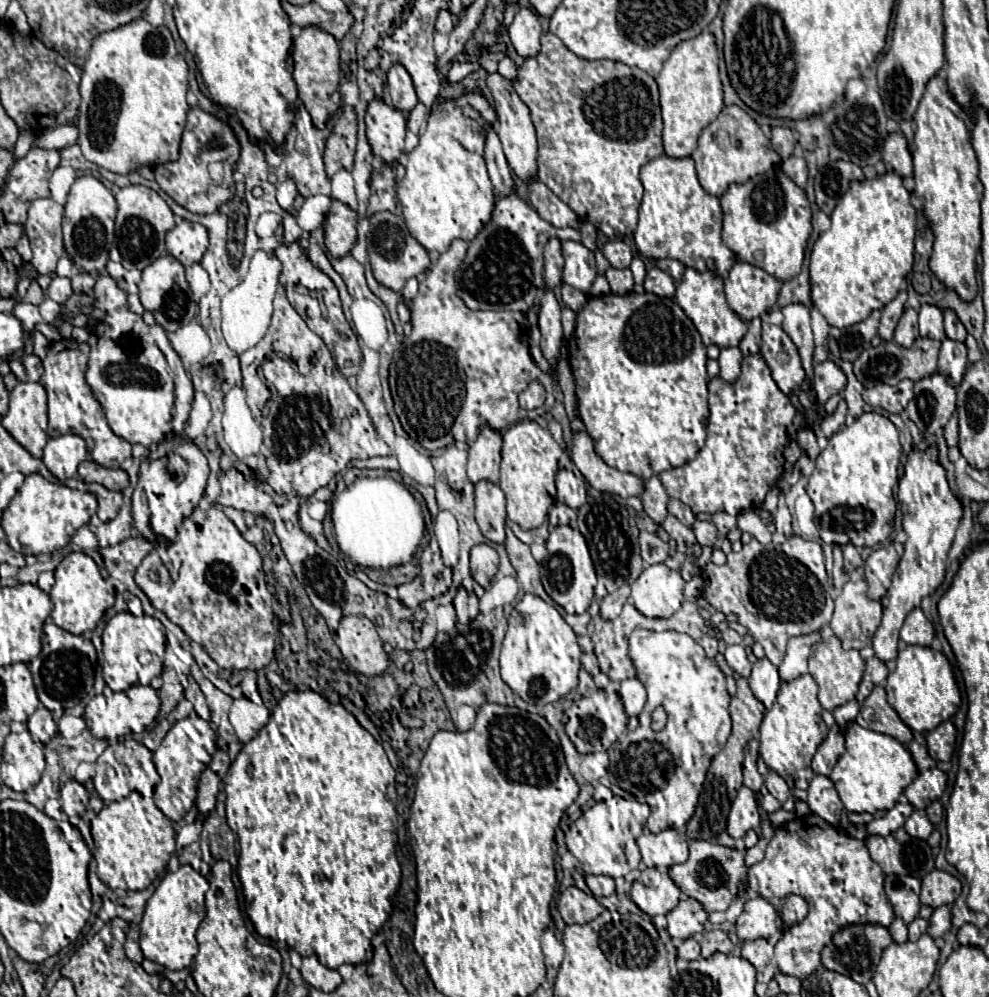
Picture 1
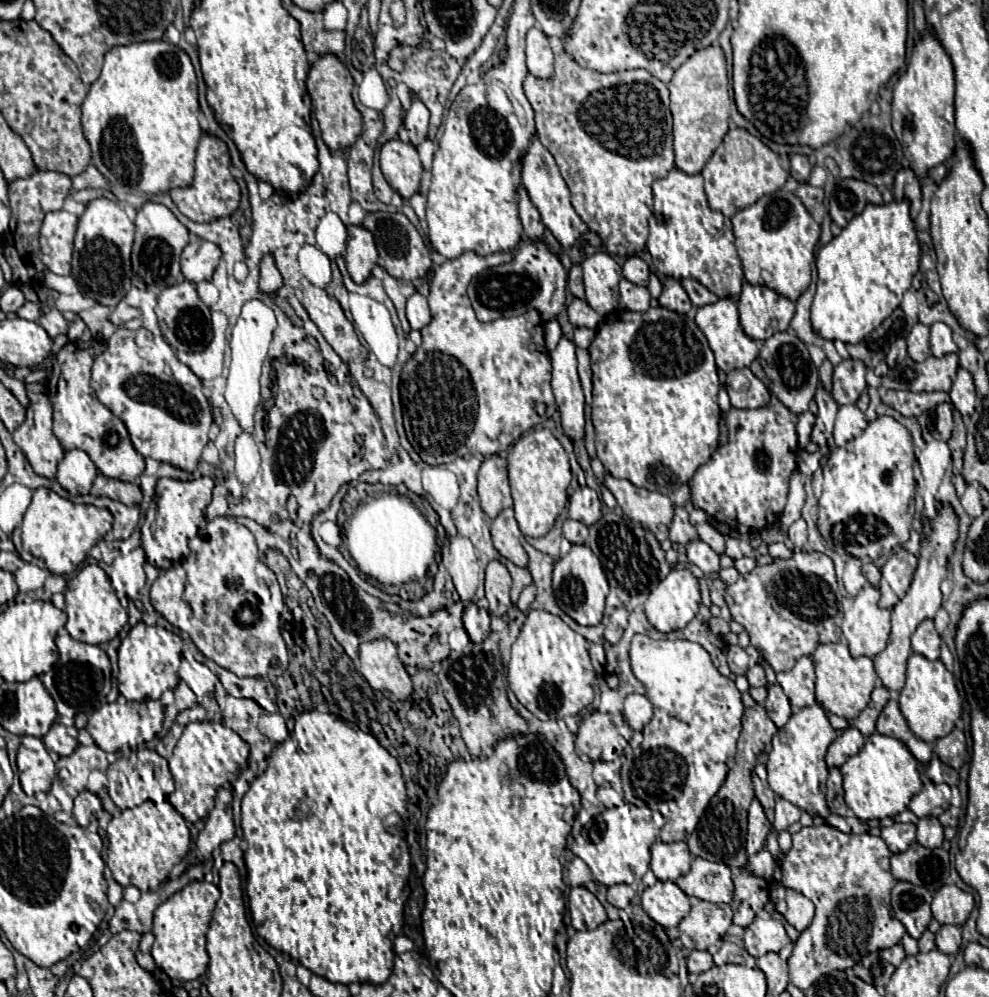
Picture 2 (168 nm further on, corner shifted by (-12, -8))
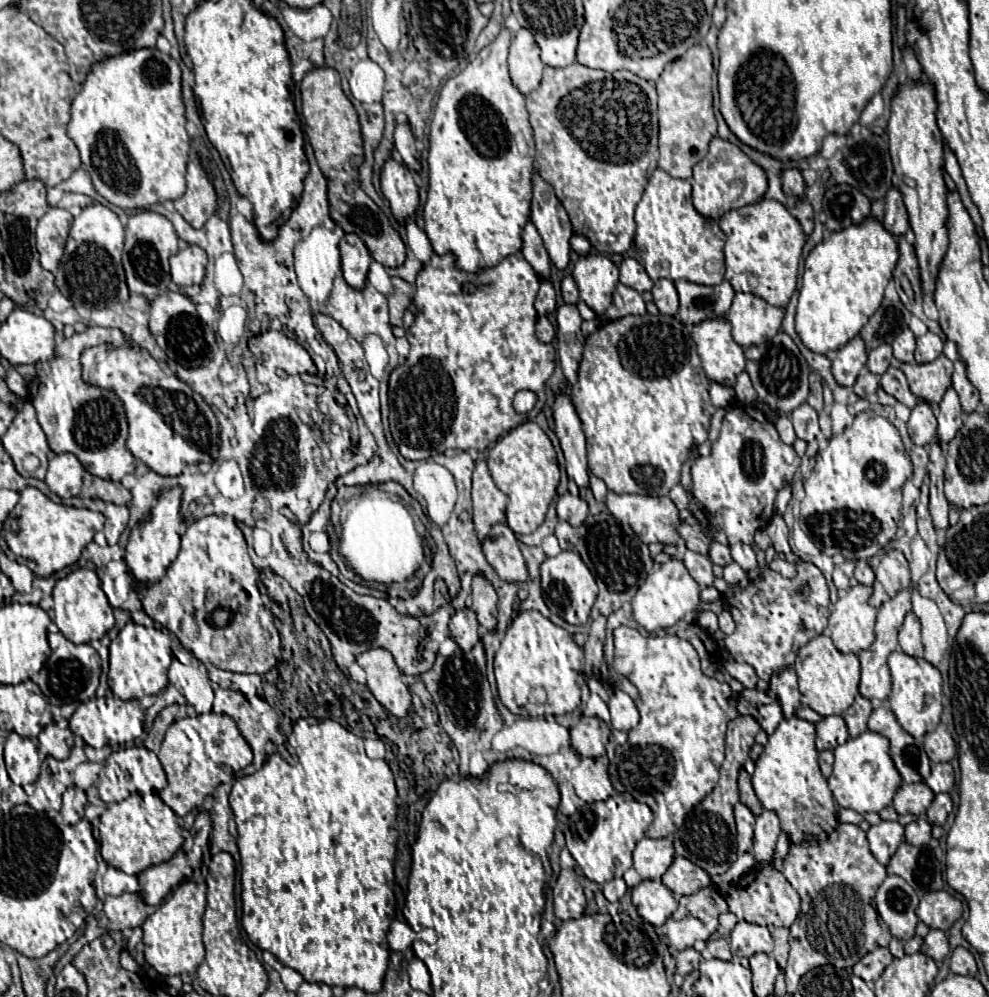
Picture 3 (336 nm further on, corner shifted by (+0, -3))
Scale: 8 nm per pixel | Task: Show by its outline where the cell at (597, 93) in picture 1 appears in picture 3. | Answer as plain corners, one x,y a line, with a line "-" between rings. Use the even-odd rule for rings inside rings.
572,63
564,69
546,67
540,87
526,95
526,109
534,129
540,175
554,187
556,197
570,215
574,231
588,237
598,253
626,253
636,231
634,209
648,177
658,167
656,87
626,69
608,73
588,69
580,63

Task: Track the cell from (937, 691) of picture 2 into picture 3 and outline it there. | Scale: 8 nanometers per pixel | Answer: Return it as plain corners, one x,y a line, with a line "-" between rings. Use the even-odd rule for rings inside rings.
894,651
888,657
888,667
892,673
892,691
888,697
888,705
892,713
896,715
898,723
902,725
904,731
908,731
912,737
920,739
936,725
940,723
942,715
942,677
940,671
928,663
926,659
916,659
910,657
902,651

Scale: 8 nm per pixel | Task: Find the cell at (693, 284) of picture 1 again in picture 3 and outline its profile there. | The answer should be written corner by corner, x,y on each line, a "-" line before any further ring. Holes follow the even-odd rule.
704,319
692,325
692,337
698,345
698,355
706,377
732,387
736,381
736,375
744,371
744,353
742,353
742,347
730,335
730,323
726,319

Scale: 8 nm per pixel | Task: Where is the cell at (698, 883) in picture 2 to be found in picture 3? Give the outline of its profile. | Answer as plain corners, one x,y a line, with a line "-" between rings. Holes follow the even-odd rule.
676,855
668,871
662,875
662,881
668,889
672,889
674,895
692,895
704,887
710,885
710,875
694,865
692,861

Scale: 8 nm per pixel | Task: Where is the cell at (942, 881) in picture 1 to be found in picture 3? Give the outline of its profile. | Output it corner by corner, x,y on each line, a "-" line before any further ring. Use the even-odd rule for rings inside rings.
928,891
918,909
916,915
920,921
924,921
930,929
942,929
948,931
956,919
962,917
962,903
954,895
946,891

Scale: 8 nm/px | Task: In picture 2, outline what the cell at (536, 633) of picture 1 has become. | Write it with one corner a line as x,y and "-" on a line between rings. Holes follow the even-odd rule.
530,610
512,644
508,684
518,702
540,720
558,720
584,710
594,698
594,668
588,656
590,642
546,610

